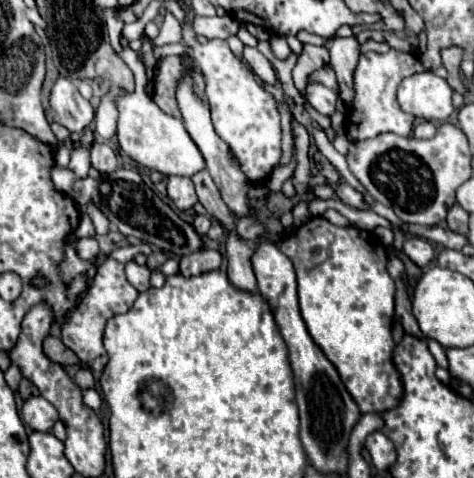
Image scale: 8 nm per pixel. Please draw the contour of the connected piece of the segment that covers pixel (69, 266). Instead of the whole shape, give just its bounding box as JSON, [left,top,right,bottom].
[60,236,99,280]

